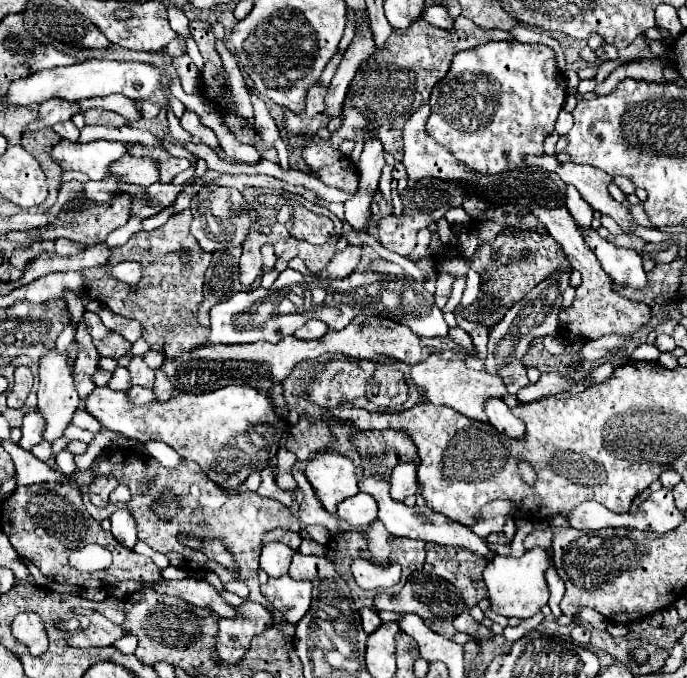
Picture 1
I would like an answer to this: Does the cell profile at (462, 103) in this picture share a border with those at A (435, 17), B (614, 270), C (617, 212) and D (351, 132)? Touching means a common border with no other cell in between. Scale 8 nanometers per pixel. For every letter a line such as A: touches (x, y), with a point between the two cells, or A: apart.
A: apart
B: apart
C: touches (531, 155)
D: touches (456, 53)

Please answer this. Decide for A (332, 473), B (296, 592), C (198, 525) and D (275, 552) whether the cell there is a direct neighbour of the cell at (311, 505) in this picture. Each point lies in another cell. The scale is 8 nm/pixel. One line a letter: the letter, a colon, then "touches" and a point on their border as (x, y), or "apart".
A: touches (316, 495)
B: apart
C: touches (300, 521)
D: apart

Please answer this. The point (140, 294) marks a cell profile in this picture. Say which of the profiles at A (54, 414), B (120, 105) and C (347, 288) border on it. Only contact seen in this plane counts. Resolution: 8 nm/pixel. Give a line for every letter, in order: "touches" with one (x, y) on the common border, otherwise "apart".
A: apart
B: apart
C: touches (209, 335)

